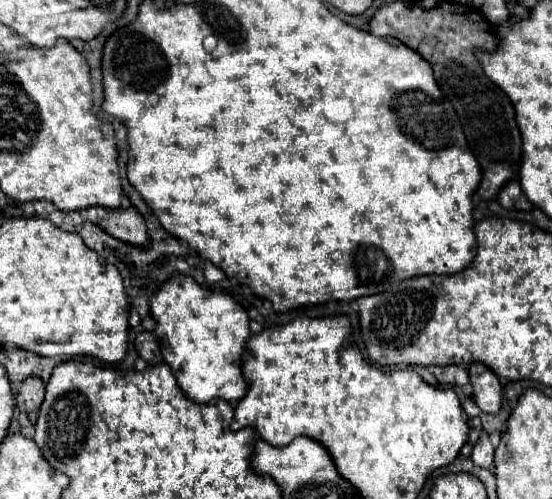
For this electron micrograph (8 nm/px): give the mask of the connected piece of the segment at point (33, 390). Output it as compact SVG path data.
M30 377L24 379L18 385L18 393L16 393L16 405L20 407L20 411L30 413L30 411L38 411L44 399L44 381L38 377Z

